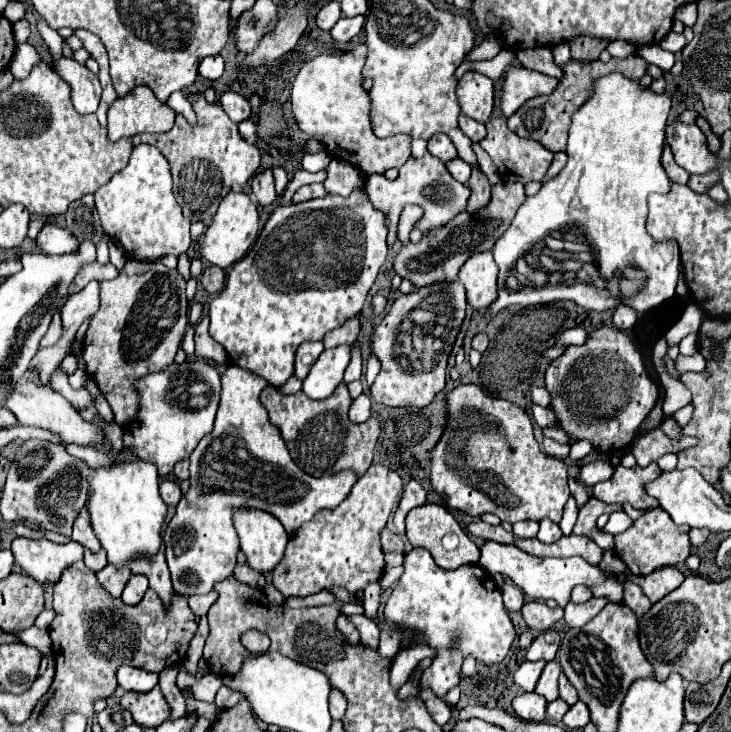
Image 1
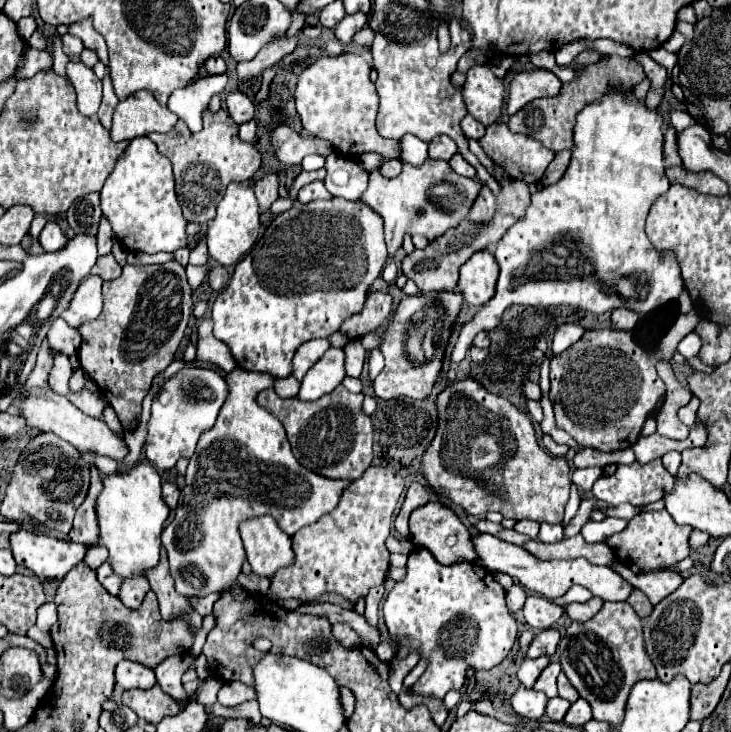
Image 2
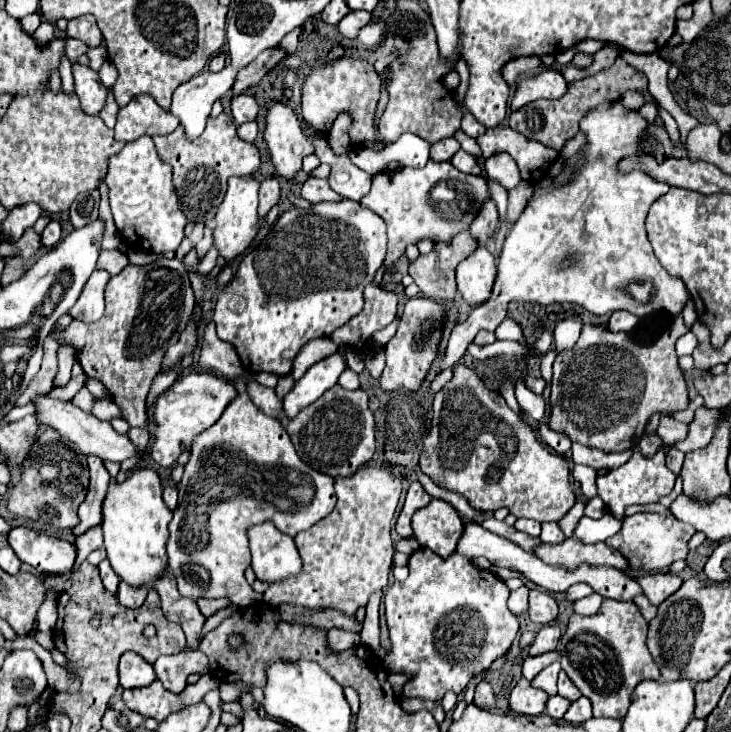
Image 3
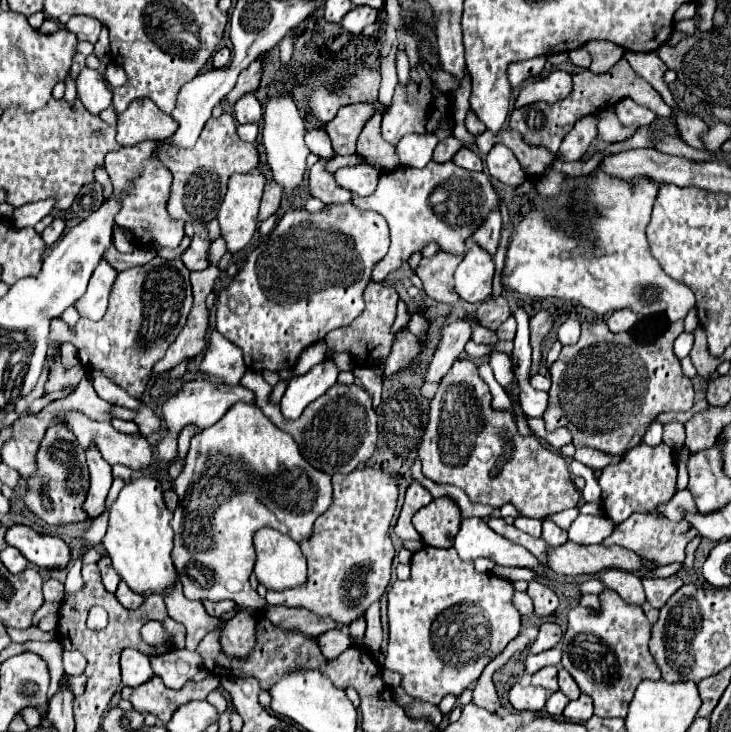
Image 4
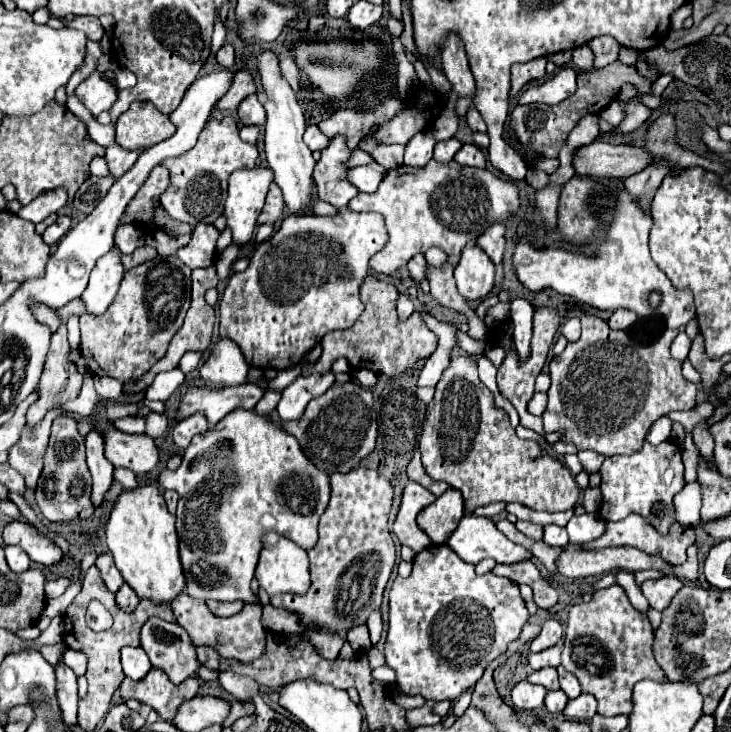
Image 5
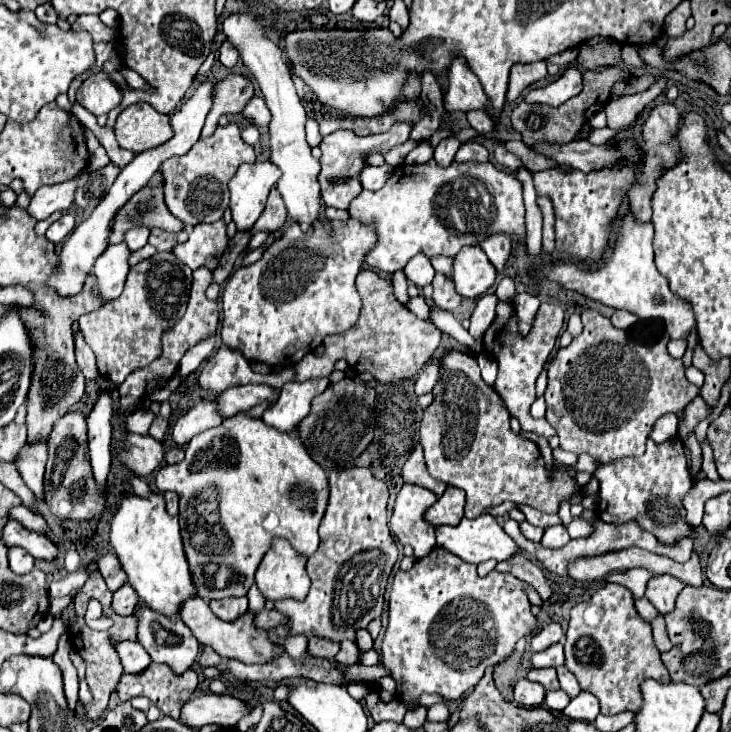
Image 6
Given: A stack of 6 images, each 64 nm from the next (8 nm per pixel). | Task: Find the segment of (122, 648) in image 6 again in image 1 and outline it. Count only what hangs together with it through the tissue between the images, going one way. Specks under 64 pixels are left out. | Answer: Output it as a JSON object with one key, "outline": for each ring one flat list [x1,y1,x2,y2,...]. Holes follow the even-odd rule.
{"outline":[[122,666,118,670,118,684,124,690,148,692,158,684,158,674,148,672,148,670,140,670,140,668,132,668,132,666]]}

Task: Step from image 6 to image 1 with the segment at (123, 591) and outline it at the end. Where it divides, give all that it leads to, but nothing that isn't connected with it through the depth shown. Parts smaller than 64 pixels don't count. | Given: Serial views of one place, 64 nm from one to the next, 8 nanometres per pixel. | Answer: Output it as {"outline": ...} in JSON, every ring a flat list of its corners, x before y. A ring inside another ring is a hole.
{"outline":[[134,574,134,576,128,580,128,584,126,584,126,588,124,588,124,592,122,592,120,598,122,598,122,602,128,604,128,606,136,606,136,604,144,598,146,590,148,590,148,580,146,580,146,576]]}

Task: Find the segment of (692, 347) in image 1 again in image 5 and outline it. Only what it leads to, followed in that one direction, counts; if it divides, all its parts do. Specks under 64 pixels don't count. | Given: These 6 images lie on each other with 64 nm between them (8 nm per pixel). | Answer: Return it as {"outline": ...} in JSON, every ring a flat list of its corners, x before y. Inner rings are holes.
{"outline":[[680,332,680,334,674,338,670,350,672,350,672,356,674,356,676,360,684,360,684,358,688,356,688,350,690,350,690,340,688,340,688,336,686,336,684,332]]}

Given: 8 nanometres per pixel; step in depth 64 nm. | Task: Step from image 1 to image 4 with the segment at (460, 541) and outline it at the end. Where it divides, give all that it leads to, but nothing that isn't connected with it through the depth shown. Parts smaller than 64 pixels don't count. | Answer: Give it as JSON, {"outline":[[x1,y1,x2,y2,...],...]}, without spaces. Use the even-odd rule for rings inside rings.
{"outline":[[436,498,428,506,420,508,412,522,420,532,424,544,434,548,450,548,460,528,460,508,452,498]]}

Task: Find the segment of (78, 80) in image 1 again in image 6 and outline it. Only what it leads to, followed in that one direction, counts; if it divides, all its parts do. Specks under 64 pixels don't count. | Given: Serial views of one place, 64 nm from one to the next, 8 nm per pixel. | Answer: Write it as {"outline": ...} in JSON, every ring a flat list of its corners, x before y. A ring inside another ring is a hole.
{"outline":[[100,72,100,74,92,74,82,82,82,86,78,88,76,100,88,112,92,112,94,116,100,116,120,106,122,90,104,72]]}

